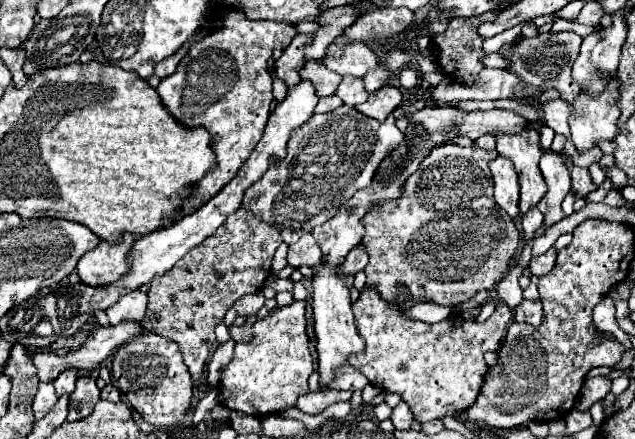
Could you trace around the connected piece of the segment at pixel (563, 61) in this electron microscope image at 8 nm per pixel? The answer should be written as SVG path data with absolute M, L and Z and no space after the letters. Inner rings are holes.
M542 32L536 38L522 38L516 44L506 44L502 48L502 56L510 58L508 70L518 74L522 84L534 84L540 90L550 90L556 88L562 96L562 100L572 102L580 94L580 86L572 78L572 64L580 52L582 38L574 32ZM528 72L528 74L526 74Z

